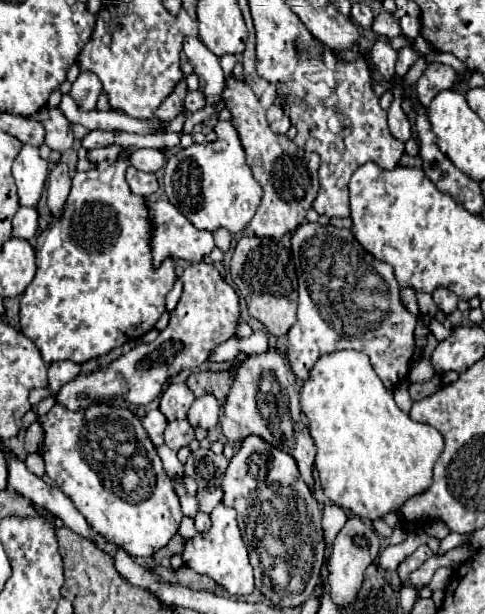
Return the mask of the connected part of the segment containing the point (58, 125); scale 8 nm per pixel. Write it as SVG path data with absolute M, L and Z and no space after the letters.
M41 108L35 116L37 120L43 122L45 126L45 144L51 148L51 150L57 150L57 152L65 152L73 146L73 132L71 132L71 122L61 114L59 108L55 110L49 110L49 108Z

